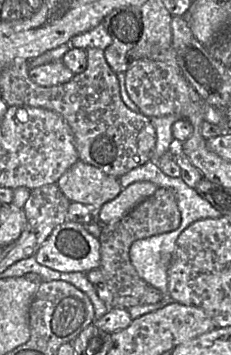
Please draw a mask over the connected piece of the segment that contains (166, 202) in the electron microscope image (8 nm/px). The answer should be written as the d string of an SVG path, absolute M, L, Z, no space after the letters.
M158 188L150 197L143 200L121 219L103 225L99 235L100 267L113 296L113 307L128 310L142 304L142 298L149 285L139 277L129 258L131 244L150 236L171 232L181 222L175 194L169 188Z

